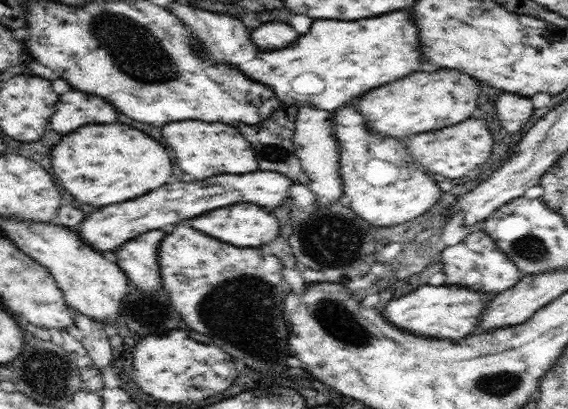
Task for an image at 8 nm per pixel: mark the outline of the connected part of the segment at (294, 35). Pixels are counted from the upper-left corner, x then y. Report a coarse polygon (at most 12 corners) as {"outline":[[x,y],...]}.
{"outline":[[266,22],[251,31],[261,50],[281,50],[300,34],[284,22]]}

